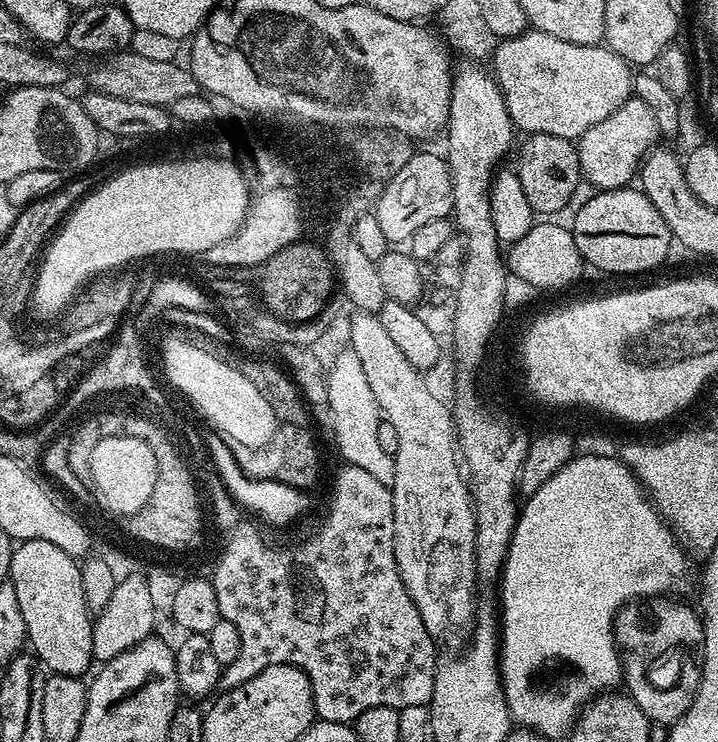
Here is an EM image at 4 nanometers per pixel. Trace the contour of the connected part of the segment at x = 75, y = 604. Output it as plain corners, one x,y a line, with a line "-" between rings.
25,540
12,549
10,583
14,586
18,610
26,624
27,643
33,648
35,659
39,663
41,660
49,673
83,677
83,672
94,664
93,617
82,594
80,564
50,542

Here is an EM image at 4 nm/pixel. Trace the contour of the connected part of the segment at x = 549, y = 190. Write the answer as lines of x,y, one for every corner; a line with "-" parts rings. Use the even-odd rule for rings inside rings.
533,133
529,135
516,175
522,182
523,193
537,215
548,211
560,212
569,207
572,192
582,179
584,170
579,147
560,135
-
577,146
577,148
576,148

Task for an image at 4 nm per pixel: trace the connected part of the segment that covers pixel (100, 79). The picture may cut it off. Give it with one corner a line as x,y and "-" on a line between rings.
125,50
101,59
100,65
89,74
91,91
125,99
126,102
171,106
178,98
197,95
198,85
187,67
179,68
176,62
154,62

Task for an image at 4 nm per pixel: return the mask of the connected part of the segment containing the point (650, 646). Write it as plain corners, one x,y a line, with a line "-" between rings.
648,598
643,602
625,604
616,615
614,631
617,645
622,653
622,680
625,685
628,683
627,695
631,696
632,700
642,710
642,714
646,714
653,725
671,726
678,723
686,714
686,710
690,710
690,706
696,701
696,692
700,688
700,674
702,671
701,665
697,661
696,664
692,660
682,661
680,677
669,688
659,688
658,685
651,684
648,681
648,667
659,662
660,648
692,648
695,644
697,647
701,643
702,620
695,611
693,612
684,604
671,604
668,598

